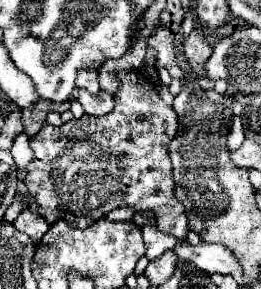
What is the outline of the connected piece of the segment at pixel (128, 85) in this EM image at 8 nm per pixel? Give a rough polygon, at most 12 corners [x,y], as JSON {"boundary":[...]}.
{"boundary":[[139,72],[115,108],[31,138],[39,214],[87,228],[129,206],[187,238],[177,114]]}

